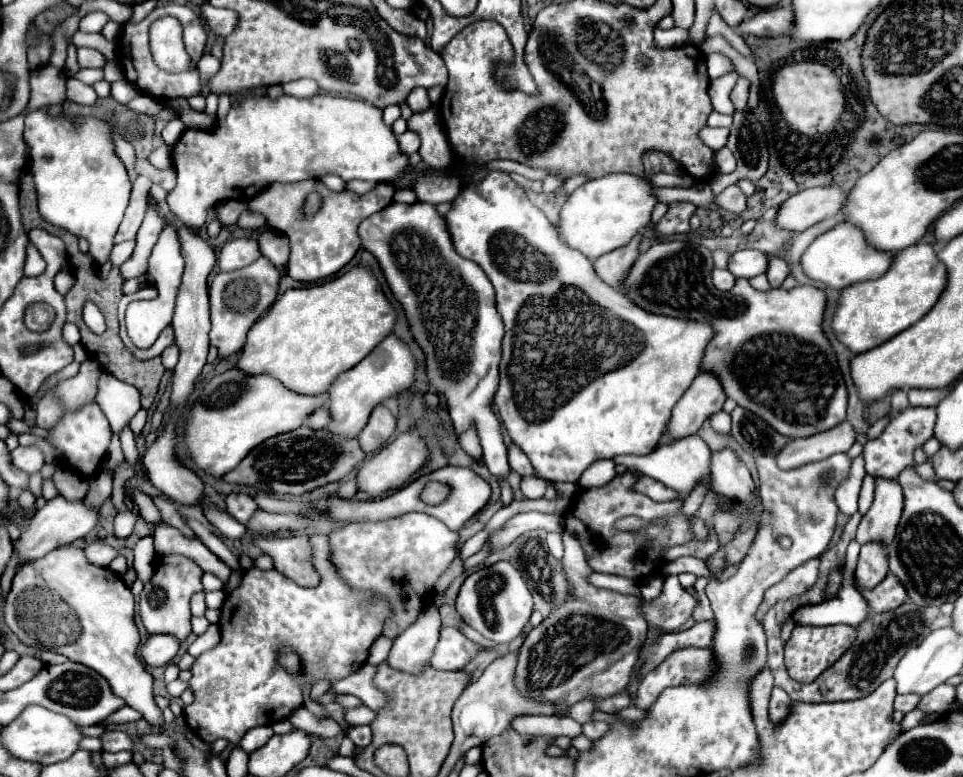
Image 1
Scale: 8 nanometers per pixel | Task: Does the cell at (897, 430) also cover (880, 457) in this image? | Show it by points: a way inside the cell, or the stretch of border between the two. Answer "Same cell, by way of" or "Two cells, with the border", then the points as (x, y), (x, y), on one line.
Same cell, by way of (900, 445)

